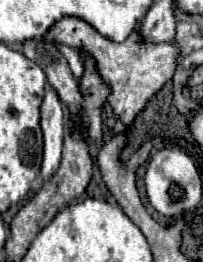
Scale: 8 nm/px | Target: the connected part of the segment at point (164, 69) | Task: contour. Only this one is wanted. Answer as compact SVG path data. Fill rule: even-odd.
M63 17L59 23L55 23L49 33L45 35L49 41L65 43L77 51L89 51L89 55L95 59L97 69L105 83L111 85L109 93L109 105L113 107L115 115L121 119L125 127L133 123L137 113L145 107L145 103L175 75L177 69L177 59L179 59L179 45L175 41L171 43L161 43L161 45L149 45L143 37L141 31L135 29L127 41L117 43L101 33L97 33L87 21L79 17Z

